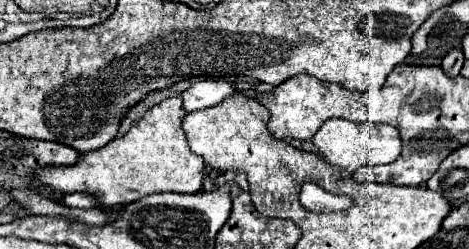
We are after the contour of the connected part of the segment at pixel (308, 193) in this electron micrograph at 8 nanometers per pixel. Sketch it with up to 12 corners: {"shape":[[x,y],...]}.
{"shape":[[306,181],[300,203],[310,211],[346,210],[352,201]]}

